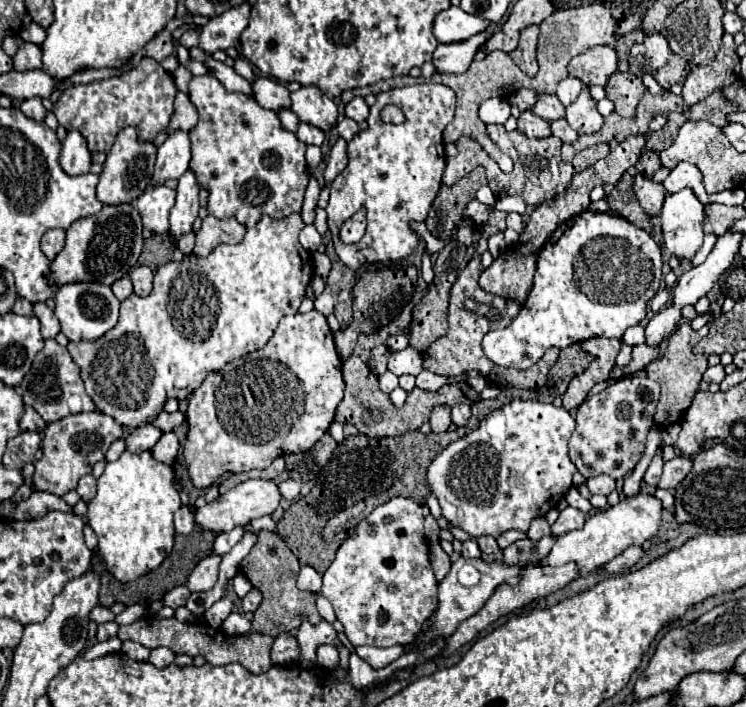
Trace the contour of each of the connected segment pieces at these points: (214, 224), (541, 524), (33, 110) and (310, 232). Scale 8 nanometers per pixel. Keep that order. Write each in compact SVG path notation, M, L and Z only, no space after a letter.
M206 216L202 220L202 228L196 234L194 254L208 256L216 244L238 244L244 236L246 228L238 220L216 220L214 216Z
M534 518L528 530L528 538L530 540L540 540L542 536L550 536L550 524L546 522L546 518Z
M38 98L24 100L24 102L20 104L20 110L22 110L26 116L30 116L30 118L34 118L34 120L38 120L38 122L42 122L44 116L46 116L46 108L42 106L42 102L40 102Z
M312 224L306 226L306 228L300 232L300 244L302 244L306 250L314 252L314 250L320 246L320 242L322 242L322 238L320 238L318 230L316 230Z

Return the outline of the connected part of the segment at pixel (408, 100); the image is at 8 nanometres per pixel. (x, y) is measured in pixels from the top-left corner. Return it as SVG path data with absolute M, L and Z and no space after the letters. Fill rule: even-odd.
M424 82L392 88L376 96L376 104L370 108L368 128L348 142L348 166L332 182L326 206L336 254L352 272L366 264L400 262L414 254L420 236L412 230L410 222L426 222L432 202L442 186L446 164L442 132L450 120L454 120L454 108L456 96L446 84ZM386 104L398 106L404 112L406 122L384 124L380 120L380 110ZM360 208L366 208L368 214L366 234L358 244L342 244L338 238L340 226Z

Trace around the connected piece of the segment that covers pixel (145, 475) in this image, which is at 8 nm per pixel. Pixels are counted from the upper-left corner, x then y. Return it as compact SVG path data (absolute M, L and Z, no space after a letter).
M122 452L116 462L108 462L104 474L98 478L98 494L88 504L88 524L98 536L100 556L106 562L108 572L122 582L136 580L138 576L160 566L174 544L174 512L180 508L180 494L176 490L176 476L172 466L154 460L152 452Z

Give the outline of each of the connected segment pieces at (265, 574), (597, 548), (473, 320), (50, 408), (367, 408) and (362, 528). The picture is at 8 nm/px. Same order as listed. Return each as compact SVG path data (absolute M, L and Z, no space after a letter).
M260 532L258 534L256 546L240 564L240 572L264 596L260 608L254 612L254 622L252 622L254 632L268 634L268 636L276 638L280 632L298 628L302 618L308 618L312 624L318 624L322 620L318 610L316 610L316 594L302 592L296 588L298 570L300 570L300 564L296 560L296 556L288 550L288 546L284 544L284 540L278 534L272 534L272 532Z
M638 494L632 498L622 498L616 506L608 506L604 510L598 510L592 514L584 528L568 532L564 536L558 536L554 542L554 548L546 558L542 558L542 564L546 566L562 566L568 562L578 564L578 574L588 574L592 570L598 570L618 554L622 554L632 544L644 544L648 538L654 538L658 532L662 520L662 504L650 496L650 494Z
M472 258L468 262L468 266L462 270L462 274L458 274L452 290L450 290L450 306L448 306L448 332L444 338L438 338L434 344L430 344L430 348L424 352L424 368L434 372L434 374L442 374L442 376L456 376L456 374L464 374L470 370L480 372L490 384L496 384L500 388L542 388L546 384L546 374L548 370L556 364L558 360L558 348L548 348L546 354L542 356L542 360L538 360L538 364L534 364L528 370L508 370L502 366L496 366L494 362L490 362L484 352L482 352L482 338L486 332L496 330L496 328L506 328L510 326L510 322L518 316L520 312L520 304L512 302L512 300L504 300L500 296L488 294L478 286L478 276L482 274L480 268L480 258Z
M46 340L44 348L34 358L32 370L24 376L20 388L22 388L24 404L32 406L46 424L62 420L70 414L96 410L90 396L84 392L84 384L80 380L80 368L72 362L72 356L68 354L68 350L60 346L56 340Z
M350 356L344 366L342 366L342 374L344 374L344 382L346 382L346 388L344 388L344 400L342 404L336 408L336 420L340 424L352 424L358 428L360 434L364 436L370 436L370 438L386 438L386 436L402 436L410 430L418 430L424 422L428 422L430 418L430 412L440 406L440 404L448 404L453 407L460 402L466 402L466 404L474 404L478 402L478 394L476 390L466 384L466 382L458 382L458 384L448 384L436 392L430 392L430 390L420 390L420 388L414 388L410 394L408 394L408 400L404 402L404 406L396 408L392 402L390 402L390 396L384 394L378 386L378 376L372 374L372 370L368 368L366 362L362 362L358 356Z
M400 496L378 506L342 542L342 546L336 552L334 562L328 566L322 578L320 592L334 606L336 618L344 626L344 634L354 646L366 644L366 646L376 646L376 648L388 648L396 644L408 644L414 640L414 636L422 630L422 624L434 610L436 588L438 588L438 582L430 566L428 542L424 536L422 506L410 498Z

